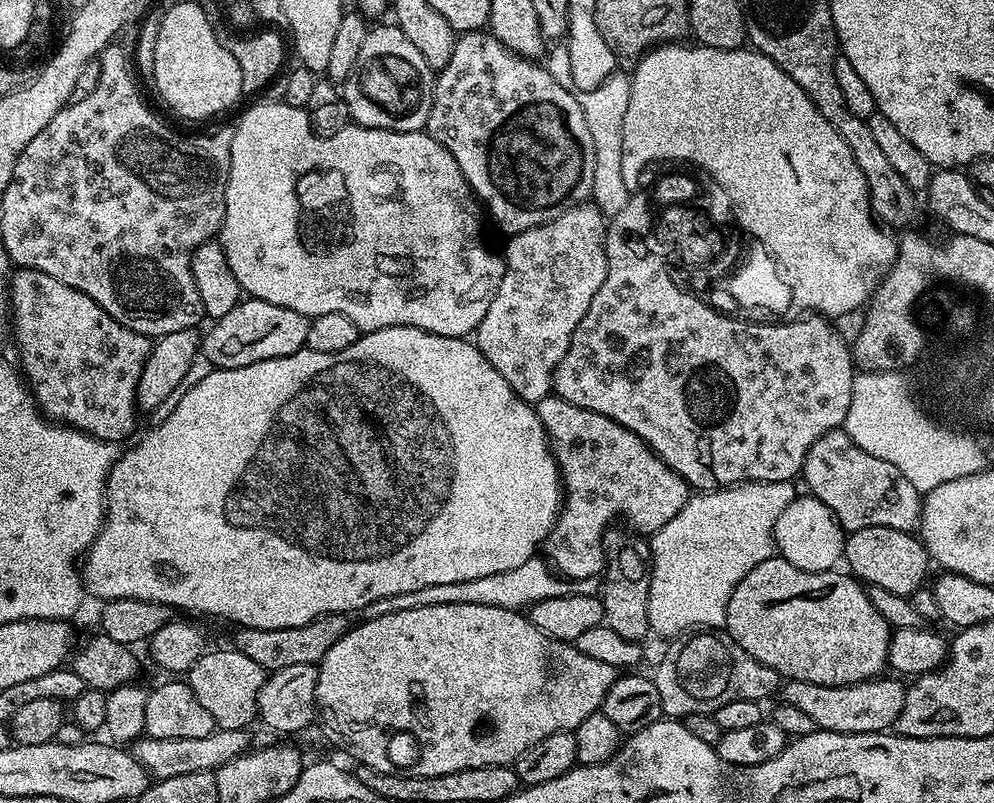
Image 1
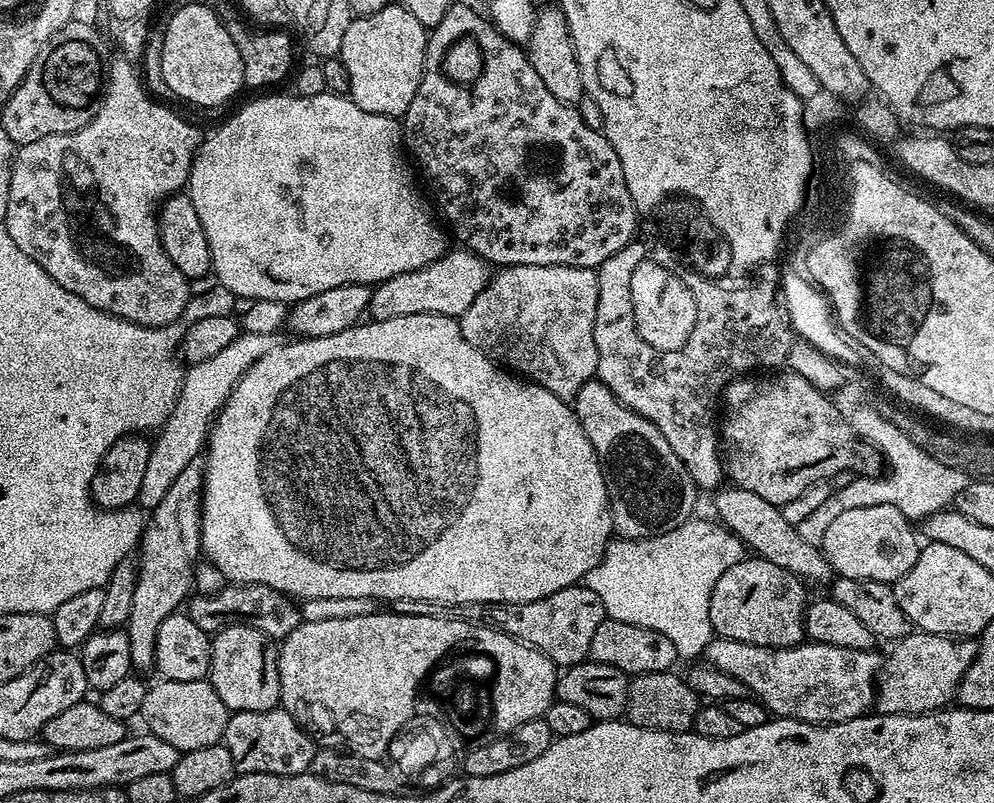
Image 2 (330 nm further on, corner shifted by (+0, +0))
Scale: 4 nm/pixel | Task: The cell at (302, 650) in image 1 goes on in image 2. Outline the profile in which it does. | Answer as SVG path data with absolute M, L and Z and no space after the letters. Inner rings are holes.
M237 584L225 586L220 592L213 596L193 595L186 604L186 615L198 625L200 629L209 634L220 632L223 628L229 628L235 624L245 624L262 634L266 634L273 642L283 642L285 638L295 630L302 622L301 605L293 597L274 590L270 586L261 584Z

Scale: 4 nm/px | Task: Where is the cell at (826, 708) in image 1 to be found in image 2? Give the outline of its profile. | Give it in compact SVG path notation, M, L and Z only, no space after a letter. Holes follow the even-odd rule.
M914 630L906 638L895 641L893 648L896 649L889 656L886 656L874 685L875 711L880 714L922 716L925 712L938 712L945 706L951 705L957 695L960 680L976 656L977 647L977 641L972 638L935 636L919 630Z

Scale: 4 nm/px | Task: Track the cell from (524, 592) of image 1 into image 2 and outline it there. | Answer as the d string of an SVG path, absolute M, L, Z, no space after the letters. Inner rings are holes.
M693 518L682 526L670 530L661 536L645 540L625 540L616 538L609 543L604 557L584 575L583 583L598 598L602 598L604 615L609 620L630 622L634 626L646 626L646 630L658 630L674 642L677 657L692 660L695 656L703 657L708 644L714 639L710 622L710 594L718 586L718 578L730 570L739 560L745 559L746 545L723 524Z

